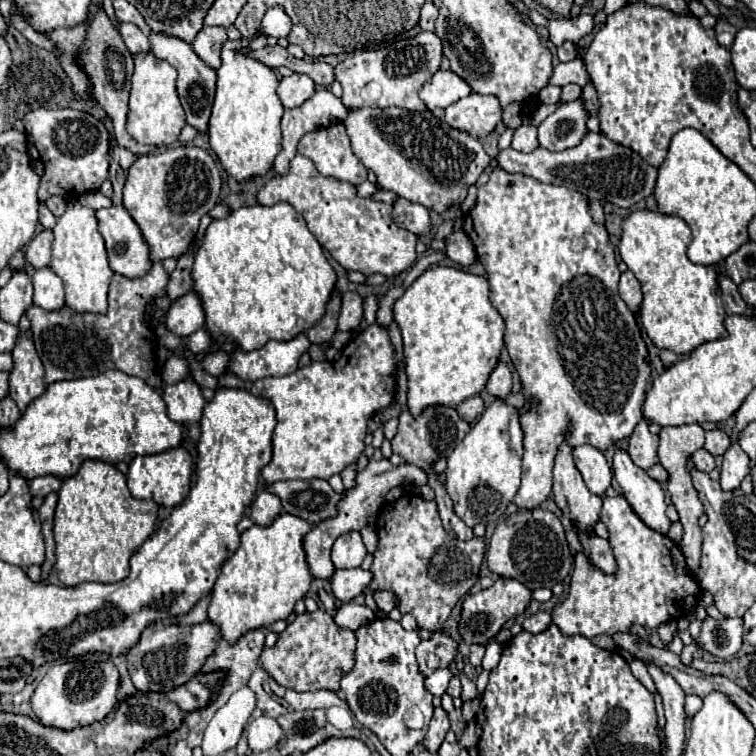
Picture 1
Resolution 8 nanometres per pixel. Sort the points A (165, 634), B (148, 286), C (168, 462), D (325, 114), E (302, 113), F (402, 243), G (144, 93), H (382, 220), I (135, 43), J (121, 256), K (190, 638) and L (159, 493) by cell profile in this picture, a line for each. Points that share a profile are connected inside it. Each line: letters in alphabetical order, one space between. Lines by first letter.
A K
B
C L
D E
F H
G
I
J

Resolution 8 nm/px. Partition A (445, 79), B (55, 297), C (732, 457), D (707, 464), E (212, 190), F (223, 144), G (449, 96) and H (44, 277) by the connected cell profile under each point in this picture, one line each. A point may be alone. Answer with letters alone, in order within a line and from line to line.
A G
B H
C
D
E
F

